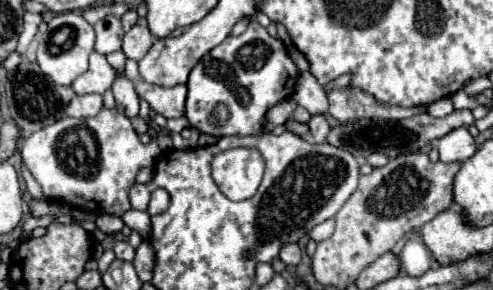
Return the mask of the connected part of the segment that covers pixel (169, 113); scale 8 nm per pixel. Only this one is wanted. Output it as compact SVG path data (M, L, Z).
M137 79L135 91L137 91L139 99L145 99L155 113L161 113L167 119L185 115L185 95L187 95L185 85L177 85L177 87L167 89L167 87L151 85L143 79Z

